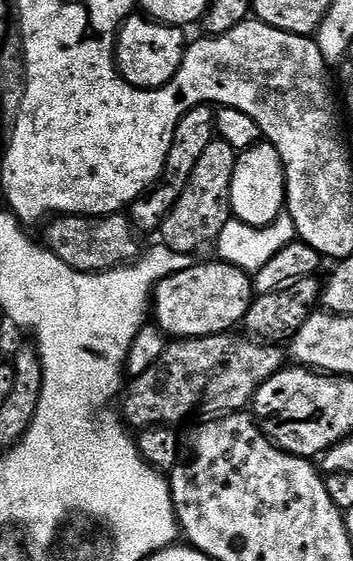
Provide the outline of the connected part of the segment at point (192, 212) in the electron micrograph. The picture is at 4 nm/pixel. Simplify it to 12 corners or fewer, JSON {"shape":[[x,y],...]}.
{"shape":[[214,139],[159,236],[176,253],[219,242],[238,151]]}

